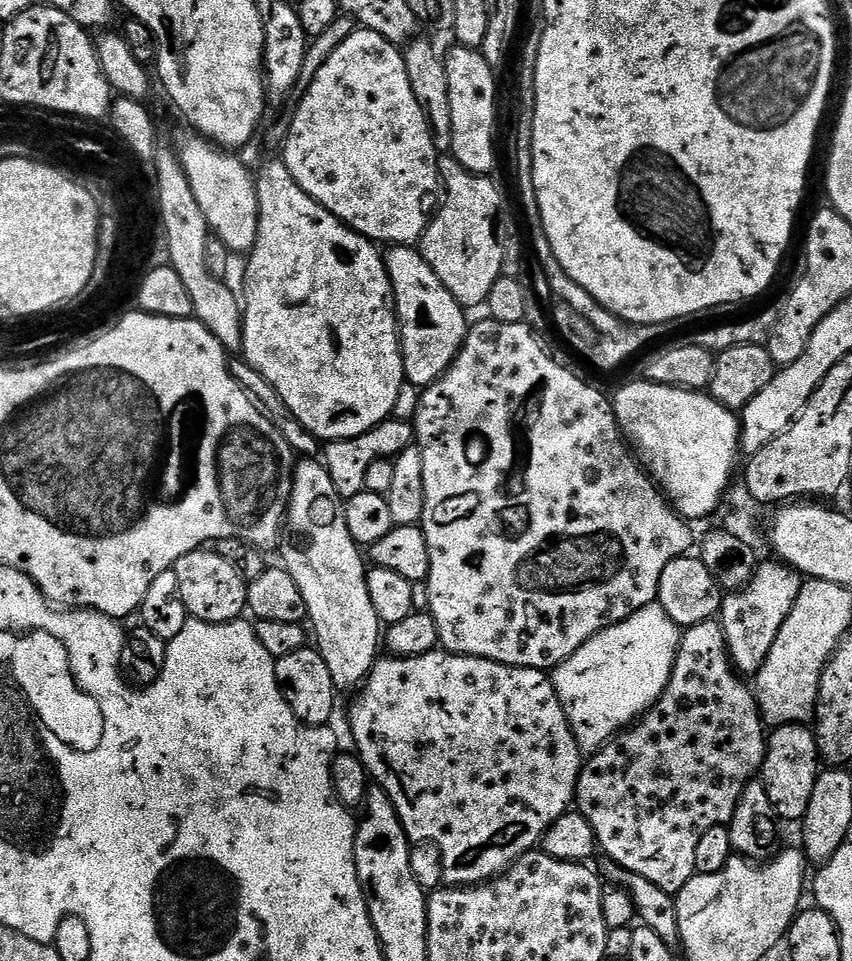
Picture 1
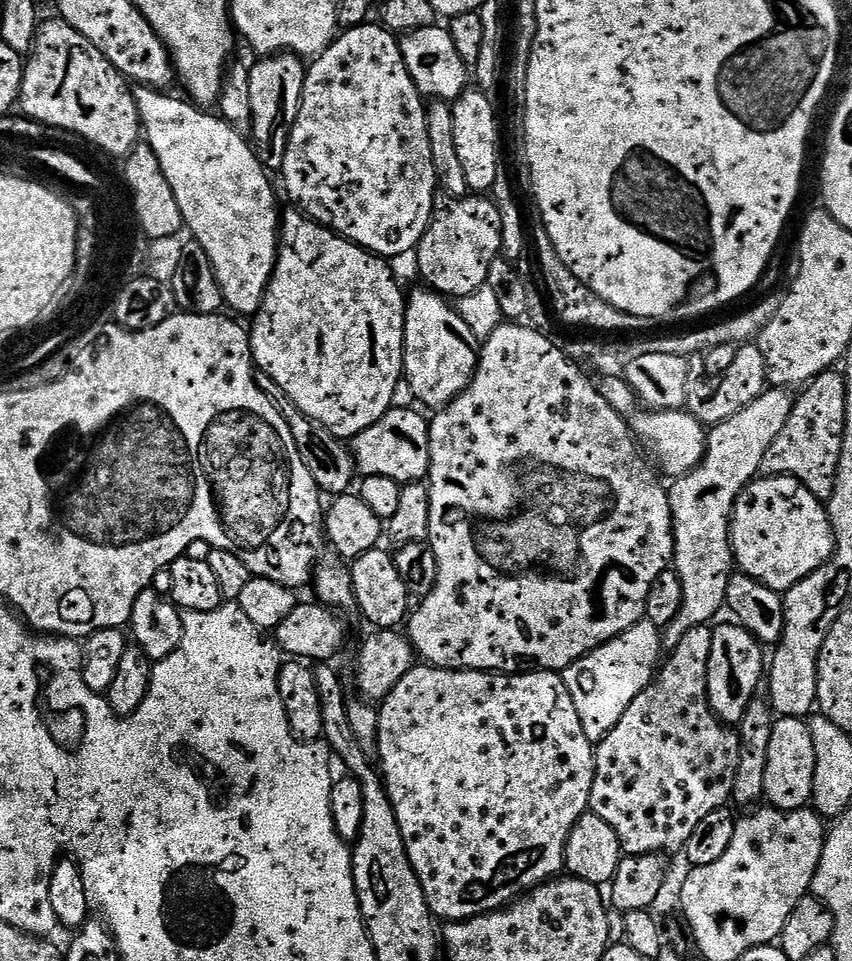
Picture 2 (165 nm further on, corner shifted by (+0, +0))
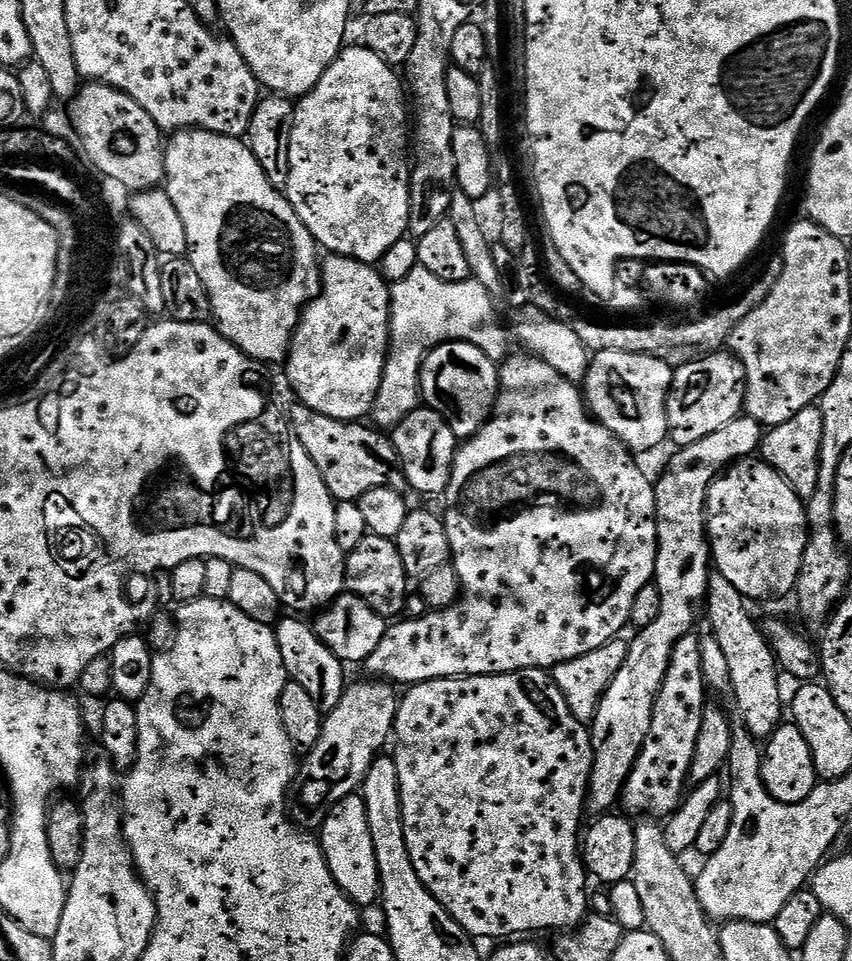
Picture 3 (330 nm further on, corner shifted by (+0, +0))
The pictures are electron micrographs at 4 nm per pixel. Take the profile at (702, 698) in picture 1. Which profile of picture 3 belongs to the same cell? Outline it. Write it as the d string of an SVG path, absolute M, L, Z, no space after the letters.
M689 634L680 639L678 646L674 646L666 678L654 702L650 734L646 734L646 742L638 754L638 762L634 762L634 770L630 770L624 783L622 804L629 808L629 813L667 818L680 808L690 784L691 762L702 727L703 710L706 707L704 692L706 693L706 685L700 636Z

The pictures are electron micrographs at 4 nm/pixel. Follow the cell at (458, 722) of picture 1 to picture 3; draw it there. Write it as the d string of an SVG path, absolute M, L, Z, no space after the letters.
M527 668L526 670L518 670L517 672L503 672L500 676L457 676L451 680L427 680L421 684L411 685L407 689L408 692L399 697L396 705L396 721L392 727L394 733L394 744L396 740L396 752L394 751L394 759L398 766L398 782L400 783L400 801L402 802L402 822L406 830L406 850L410 850L410 862L414 862L414 870L418 870L418 878L422 878L422 882L426 886L426 890L430 890L430 894L434 894L434 898L438 898L438 902L450 914L450 918L454 918L454 922L458 922L458 926L462 926L468 935L473 938L479 936L508 936L504 938L520 938L523 932L540 932L543 928L560 928L556 930L575 930L584 923L590 912L590 877L584 867L582 859L582 824L580 828L580 819L586 813L586 801L588 798L588 779L592 773L592 734L589 725L576 717L570 710L570 706L566 702L566 698L562 694L562 690L552 679L551 675L543 668Z

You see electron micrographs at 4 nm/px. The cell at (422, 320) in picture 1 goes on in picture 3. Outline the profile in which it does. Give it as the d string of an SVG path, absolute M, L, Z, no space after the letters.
M446 340L438 347L432 348L420 367L420 394L423 403L432 408L454 430L457 441L469 440L477 430L484 425L485 420L492 414L496 404L496 393L500 391L500 374L498 364L489 353L478 350L465 340Z

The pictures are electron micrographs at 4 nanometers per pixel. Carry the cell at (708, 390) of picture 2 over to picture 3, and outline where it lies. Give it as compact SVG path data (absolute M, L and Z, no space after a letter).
M717 350L699 360L691 360L689 364L679 365L672 374L672 389L668 391L668 438L685 448L694 442L702 442L706 434L714 434L714 430L722 430L730 422L734 422L744 412L744 395L748 389L746 370L737 356L728 350Z

